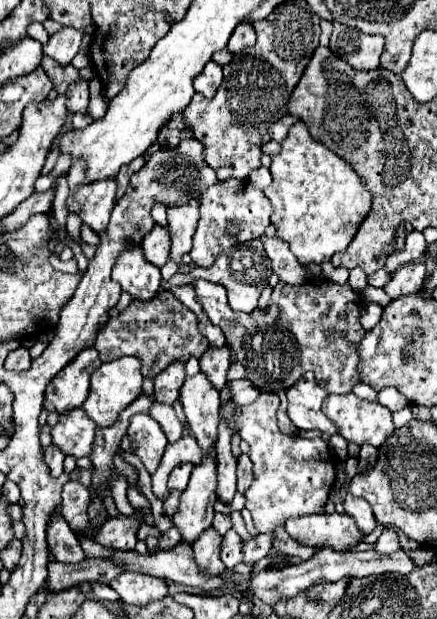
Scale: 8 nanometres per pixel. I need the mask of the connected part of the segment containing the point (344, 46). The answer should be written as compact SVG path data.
M333 20L333 34L329 48L337 58L349 62L355 70L371 70L379 66L379 56L383 52L383 38L365 34L357 28Z

